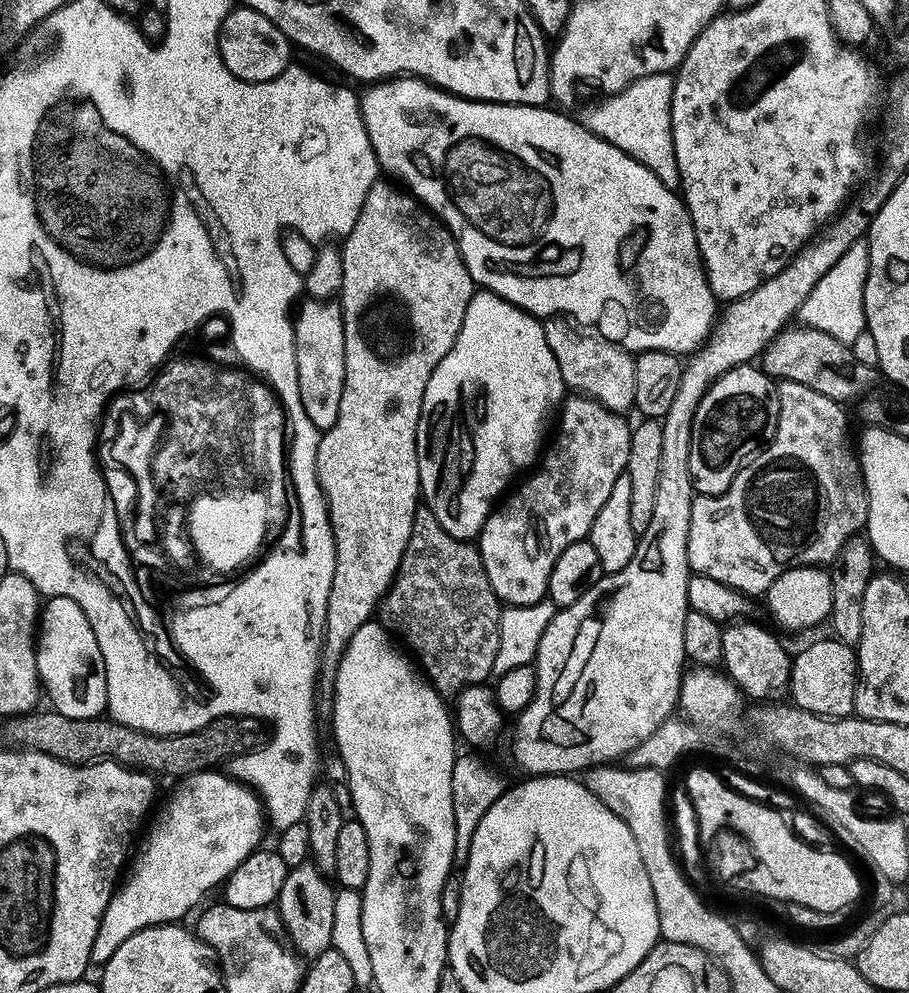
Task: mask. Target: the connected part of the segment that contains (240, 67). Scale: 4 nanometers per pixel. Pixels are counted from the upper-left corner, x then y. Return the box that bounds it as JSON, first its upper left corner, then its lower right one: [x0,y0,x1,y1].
[218,7,294,84]

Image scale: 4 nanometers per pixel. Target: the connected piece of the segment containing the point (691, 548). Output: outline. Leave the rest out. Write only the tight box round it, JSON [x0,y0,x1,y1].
[688,380,868,598]

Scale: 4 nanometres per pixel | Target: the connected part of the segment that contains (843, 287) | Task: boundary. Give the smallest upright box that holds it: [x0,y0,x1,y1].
[798,239,868,342]

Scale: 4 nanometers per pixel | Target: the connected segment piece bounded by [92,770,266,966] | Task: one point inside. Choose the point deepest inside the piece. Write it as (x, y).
(211, 823)

